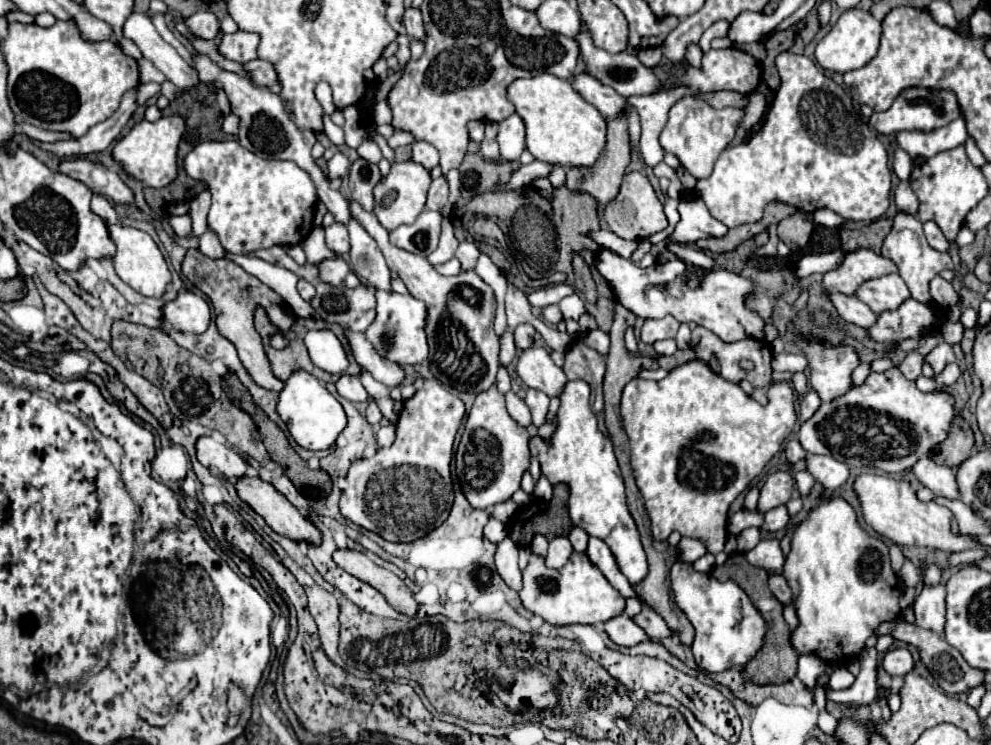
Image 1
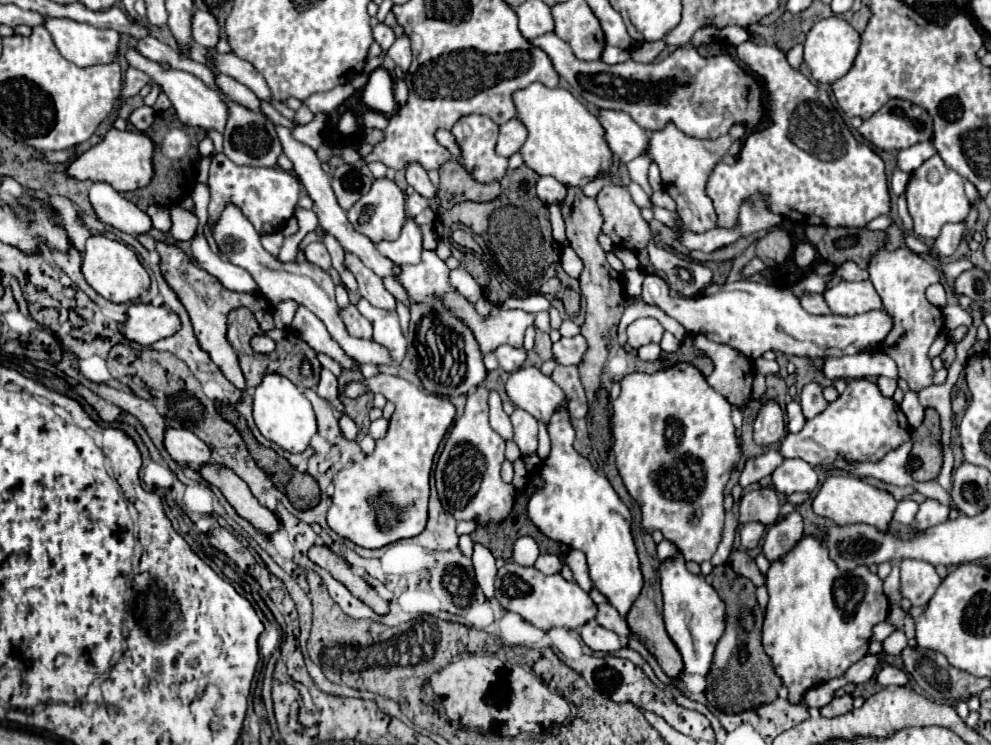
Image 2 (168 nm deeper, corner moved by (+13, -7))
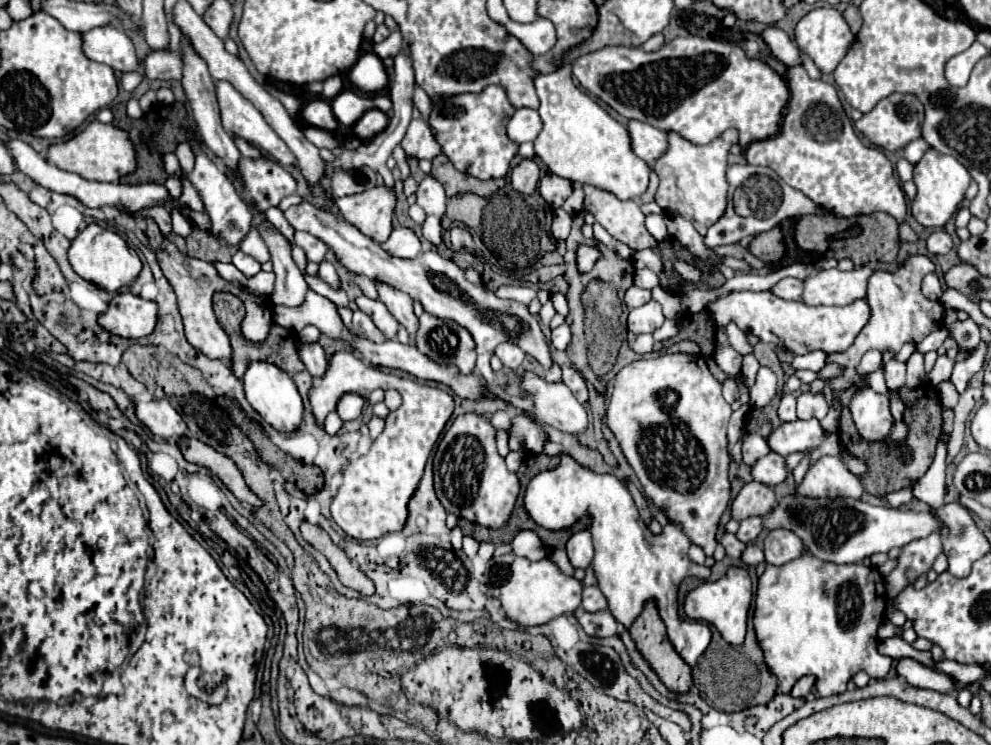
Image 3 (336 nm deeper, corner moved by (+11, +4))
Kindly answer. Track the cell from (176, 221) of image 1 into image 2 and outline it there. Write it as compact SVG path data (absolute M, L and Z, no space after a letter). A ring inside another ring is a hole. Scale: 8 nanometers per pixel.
M174 206L174 208L170 208L170 216L172 216L170 234L176 240L192 240L192 236L196 236L198 218L192 212L186 212L186 210Z

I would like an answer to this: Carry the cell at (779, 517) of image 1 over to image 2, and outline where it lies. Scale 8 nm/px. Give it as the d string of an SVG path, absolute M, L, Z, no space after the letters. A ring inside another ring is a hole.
M748 522L742 526L742 532L740 532L740 538L742 538L742 548L750 550L750 548L756 548L760 538L764 536L764 530L766 526L760 524L760 522Z

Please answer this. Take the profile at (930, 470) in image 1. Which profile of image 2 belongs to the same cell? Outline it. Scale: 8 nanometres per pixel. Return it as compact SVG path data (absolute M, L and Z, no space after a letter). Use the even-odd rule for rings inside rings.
M926 500L924 504L920 504L918 514L914 518L914 528L930 528L934 524L942 524L948 520L950 510L942 504L938 504L936 500Z

